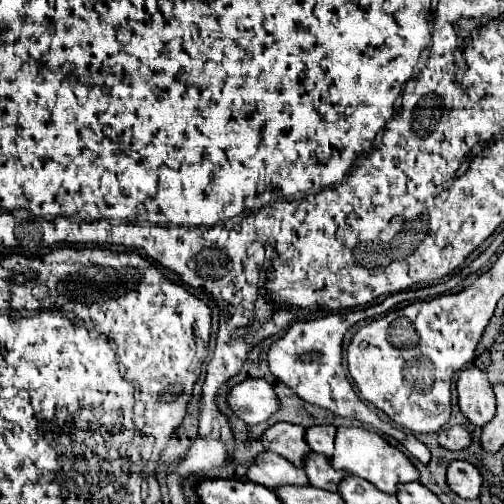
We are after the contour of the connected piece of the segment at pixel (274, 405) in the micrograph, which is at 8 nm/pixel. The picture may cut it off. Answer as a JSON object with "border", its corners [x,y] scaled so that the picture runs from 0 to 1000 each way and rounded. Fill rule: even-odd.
{"border":[[[504,750],[468,762],[452,782],[452,802],[496,845],[528,837],[556,813],[556,798],[540,762]]]}

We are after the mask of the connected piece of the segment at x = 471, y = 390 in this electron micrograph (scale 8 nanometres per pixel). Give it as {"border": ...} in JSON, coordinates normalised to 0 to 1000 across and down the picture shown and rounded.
{"border":[[[948,730],[917,734],[905,770],[909,806],[940,845],[956,849],[964,837],[972,837],[972,829],[980,829],[984,794],[968,746],[956,734]]]}

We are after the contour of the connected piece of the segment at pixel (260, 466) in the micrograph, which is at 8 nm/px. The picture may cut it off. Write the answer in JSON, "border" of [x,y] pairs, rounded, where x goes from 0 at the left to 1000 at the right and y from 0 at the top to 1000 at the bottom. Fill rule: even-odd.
{"border":[[[536,897],[512,901],[488,944],[492,952],[528,964],[536,972],[552,972],[563,960],[587,960],[587,964],[615,960],[599,929],[579,925],[579,917],[567,917],[567,909],[552,909],[552,901]]]}

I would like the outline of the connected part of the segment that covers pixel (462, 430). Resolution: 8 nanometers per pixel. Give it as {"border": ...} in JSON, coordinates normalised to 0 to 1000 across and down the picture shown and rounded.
{"border":[[[897,845],[889,853],[869,857],[869,877],[885,893],[905,897],[905,893],[925,893],[937,881],[937,865],[925,853],[925,845]]]}

